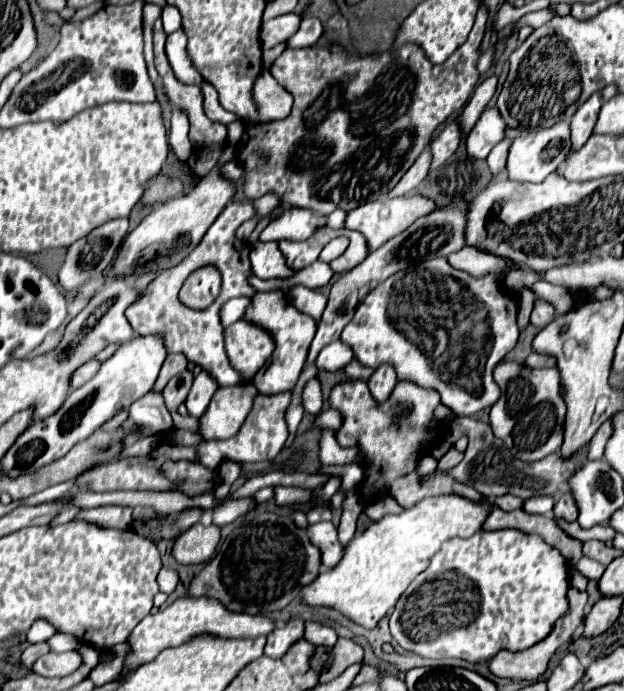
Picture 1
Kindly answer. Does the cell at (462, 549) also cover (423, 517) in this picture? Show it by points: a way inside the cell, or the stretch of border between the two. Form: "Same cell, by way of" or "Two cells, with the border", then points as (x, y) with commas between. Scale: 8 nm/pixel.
Two cells, with the border (413, 580), (423, 570), (427, 569), (433, 556), (439, 552), (441, 546), (447, 540), (456, 537), (467, 539), (483, 529)

